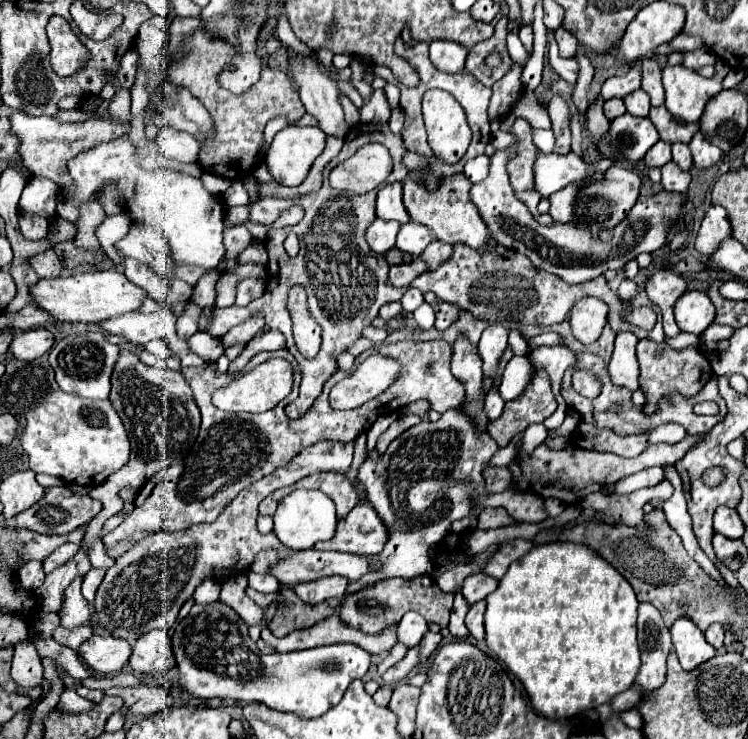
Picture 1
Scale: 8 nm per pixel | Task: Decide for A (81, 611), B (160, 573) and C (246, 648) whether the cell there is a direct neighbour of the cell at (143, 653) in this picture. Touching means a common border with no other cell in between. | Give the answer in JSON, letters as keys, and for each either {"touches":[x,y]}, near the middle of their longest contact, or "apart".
{"A":"apart","B":{"touches":[149,631]},"C":{"touches":[173,652]}}

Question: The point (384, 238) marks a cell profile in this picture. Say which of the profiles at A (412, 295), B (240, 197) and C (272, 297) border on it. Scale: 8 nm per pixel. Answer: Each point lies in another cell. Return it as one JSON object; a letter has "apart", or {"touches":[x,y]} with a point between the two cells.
{"A":"apart","B":"apart","C":{"touches":[367,241]}}

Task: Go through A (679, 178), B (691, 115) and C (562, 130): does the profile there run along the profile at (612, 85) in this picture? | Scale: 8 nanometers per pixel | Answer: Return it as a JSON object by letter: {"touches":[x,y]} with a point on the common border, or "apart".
{"A":"apart","B":"apart","C":"apart"}

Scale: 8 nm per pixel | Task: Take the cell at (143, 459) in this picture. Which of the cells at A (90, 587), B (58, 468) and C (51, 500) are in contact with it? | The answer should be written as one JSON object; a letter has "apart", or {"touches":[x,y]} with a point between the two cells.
{"A":{"touches":[99,568]},"B":{"touches":[128,439]},"C":{"touches":[101,507]}}

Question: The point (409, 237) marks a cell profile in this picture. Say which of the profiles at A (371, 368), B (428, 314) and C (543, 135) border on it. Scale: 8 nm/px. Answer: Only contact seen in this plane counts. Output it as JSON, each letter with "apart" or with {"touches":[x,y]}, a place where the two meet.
{"A":"apart","B":"apart","C":"apart"}

